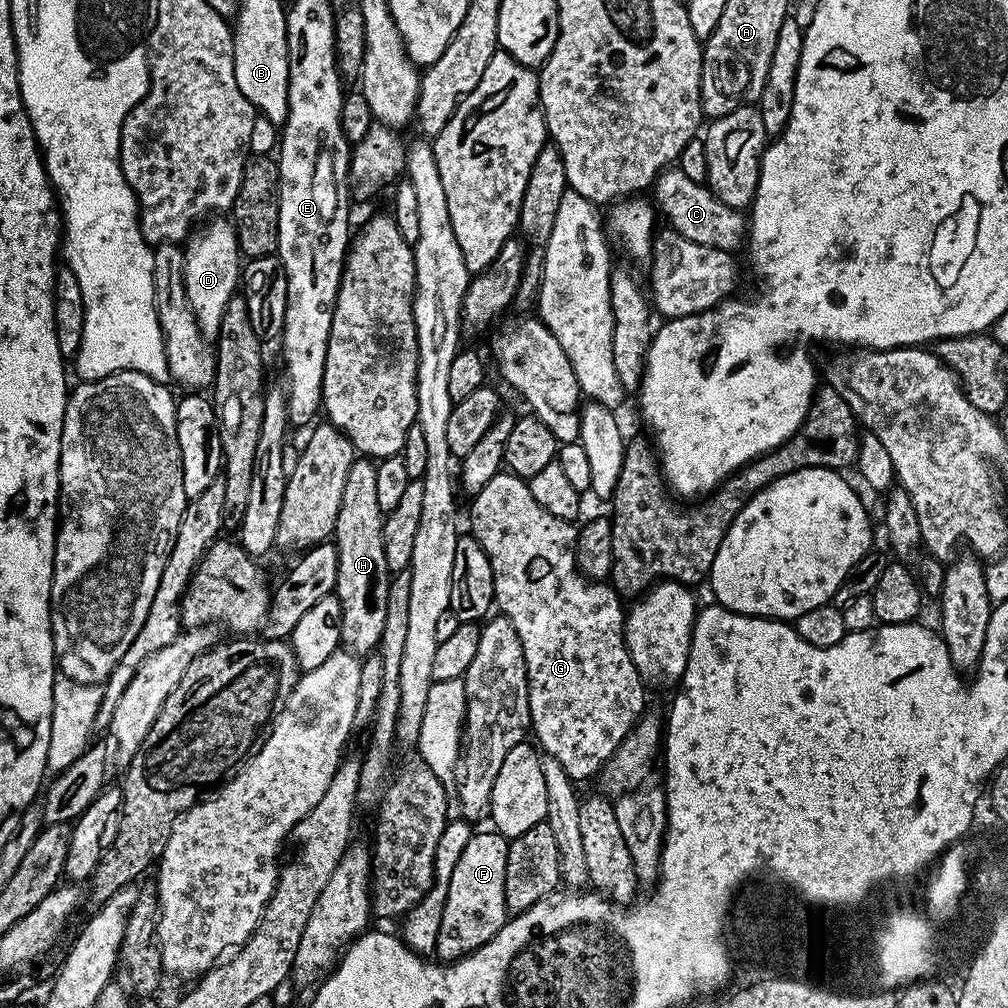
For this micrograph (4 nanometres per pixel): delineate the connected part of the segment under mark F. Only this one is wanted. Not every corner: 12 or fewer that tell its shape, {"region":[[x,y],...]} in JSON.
{"region":[[472,835],[446,890],[434,956],[451,962],[510,918],[509,837]]}

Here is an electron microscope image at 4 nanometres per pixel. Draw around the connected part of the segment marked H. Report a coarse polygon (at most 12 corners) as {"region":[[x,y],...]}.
{"region":[[376,464],[346,474],[334,543],[340,642],[380,647],[390,573]]}

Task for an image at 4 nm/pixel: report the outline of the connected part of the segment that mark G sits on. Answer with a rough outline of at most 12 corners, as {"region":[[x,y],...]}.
{"region":[[502,470],[471,497],[530,728],[574,781],[645,711],[577,525]]}

